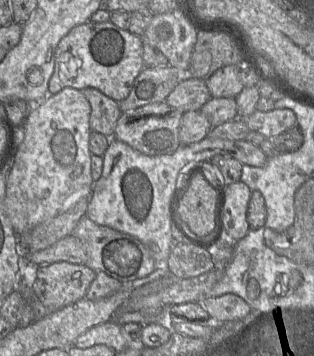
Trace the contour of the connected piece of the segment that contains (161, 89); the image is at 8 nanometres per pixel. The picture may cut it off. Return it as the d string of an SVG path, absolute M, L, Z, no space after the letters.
M168 65L165 67L145 67L136 77L129 95L118 102L122 113L136 108L163 102L182 80L182 73Z

